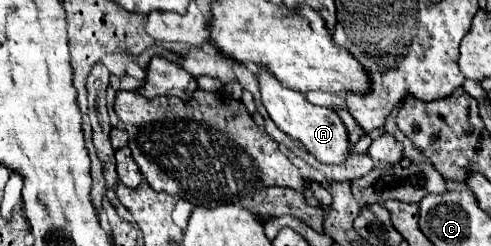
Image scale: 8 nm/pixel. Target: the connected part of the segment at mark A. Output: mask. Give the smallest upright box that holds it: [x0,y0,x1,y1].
[257,68,351,164]

